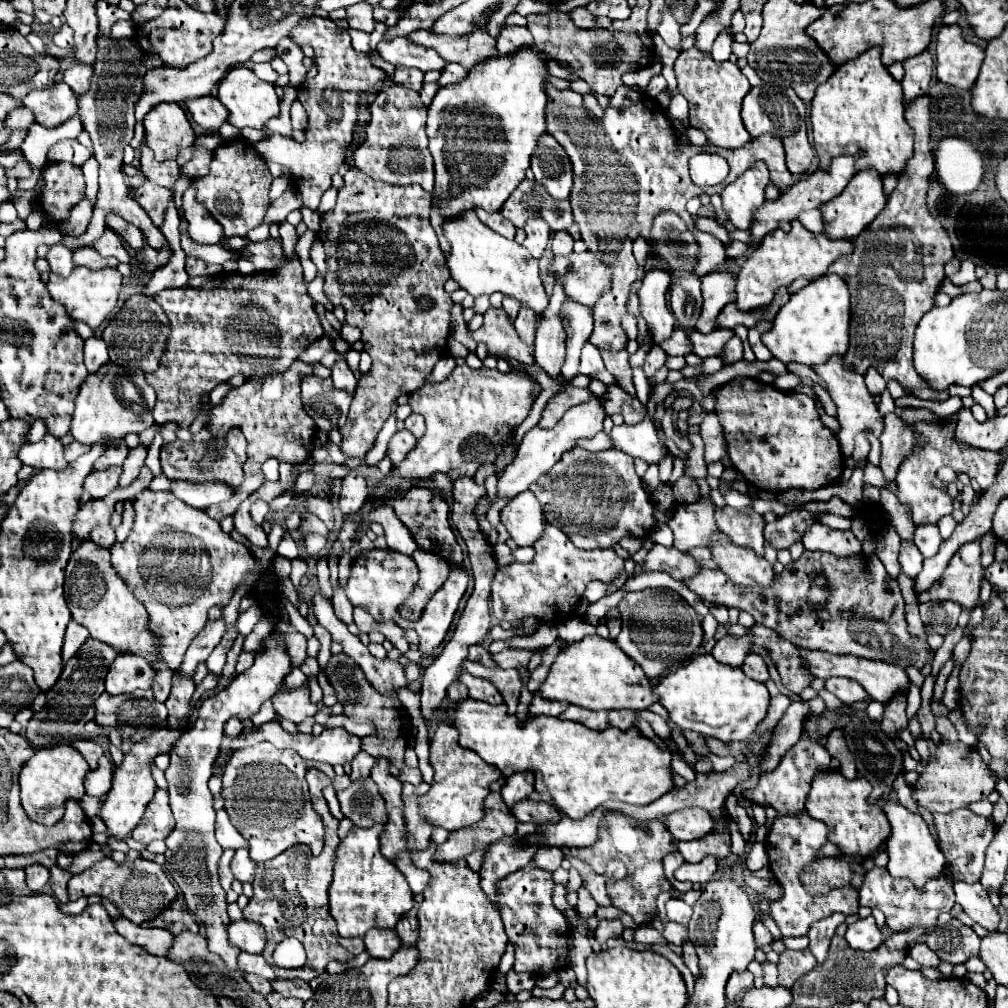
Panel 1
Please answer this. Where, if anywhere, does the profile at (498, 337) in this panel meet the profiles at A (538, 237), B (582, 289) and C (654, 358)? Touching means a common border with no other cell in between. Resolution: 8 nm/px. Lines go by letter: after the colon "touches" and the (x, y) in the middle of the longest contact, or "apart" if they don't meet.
A: apart
B: apart
C: apart

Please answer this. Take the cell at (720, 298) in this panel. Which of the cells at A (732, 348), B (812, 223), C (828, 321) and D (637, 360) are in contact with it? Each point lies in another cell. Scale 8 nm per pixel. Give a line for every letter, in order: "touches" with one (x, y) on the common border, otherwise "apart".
A: apart
B: apart
C: apart
D: apart

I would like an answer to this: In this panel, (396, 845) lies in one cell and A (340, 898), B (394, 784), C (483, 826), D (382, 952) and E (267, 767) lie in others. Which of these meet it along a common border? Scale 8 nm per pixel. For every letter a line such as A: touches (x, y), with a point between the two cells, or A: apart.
A: touches (379, 846)
B: touches (396, 808)
C: apart
D: apart
E: apart

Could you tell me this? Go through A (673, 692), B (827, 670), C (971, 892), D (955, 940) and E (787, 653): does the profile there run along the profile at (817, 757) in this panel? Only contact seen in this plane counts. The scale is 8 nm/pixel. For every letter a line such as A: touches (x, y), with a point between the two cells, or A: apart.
A: apart
B: apart
C: apart
D: apart
E: apart

